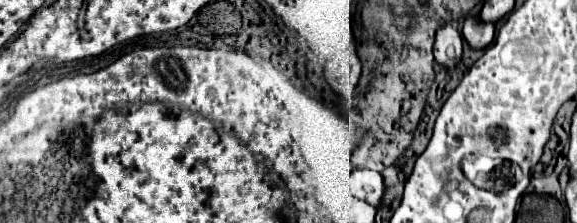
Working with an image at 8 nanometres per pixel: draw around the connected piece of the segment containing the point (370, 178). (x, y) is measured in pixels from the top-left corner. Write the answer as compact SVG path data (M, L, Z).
M355 169L349 179L349 191L357 199L367 201L369 205L377 207L385 193L383 177L381 177L381 173L371 171L371 169Z

